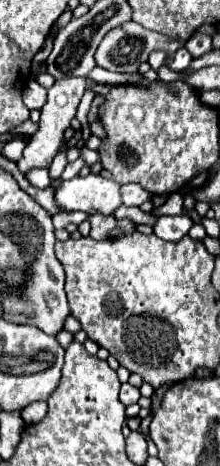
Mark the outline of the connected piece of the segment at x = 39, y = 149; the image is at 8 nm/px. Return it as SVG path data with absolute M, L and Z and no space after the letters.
M66 77L66 79L58 79L50 89L48 89L48 101L42 107L42 117L40 117L40 129L32 135L30 143L24 149L22 159L16 163L18 169L22 173L26 173L32 167L50 167L54 155L58 153L60 145L64 143L64 131L66 127L70 127L70 121L76 115L78 103L84 95L84 91L88 89L88 79L86 77Z

